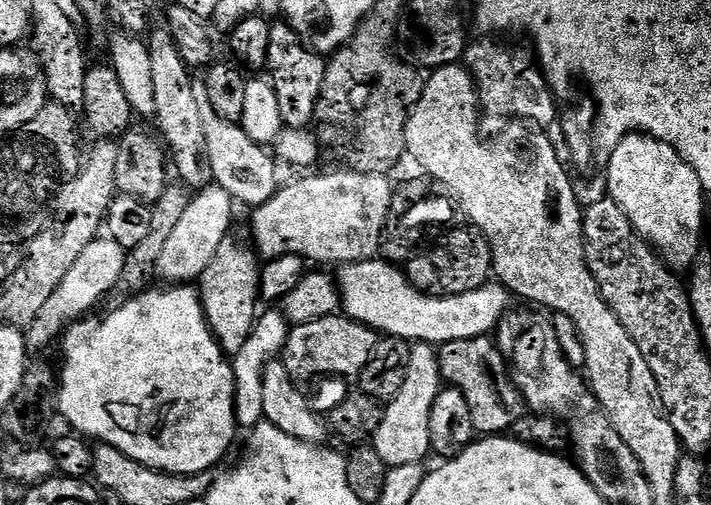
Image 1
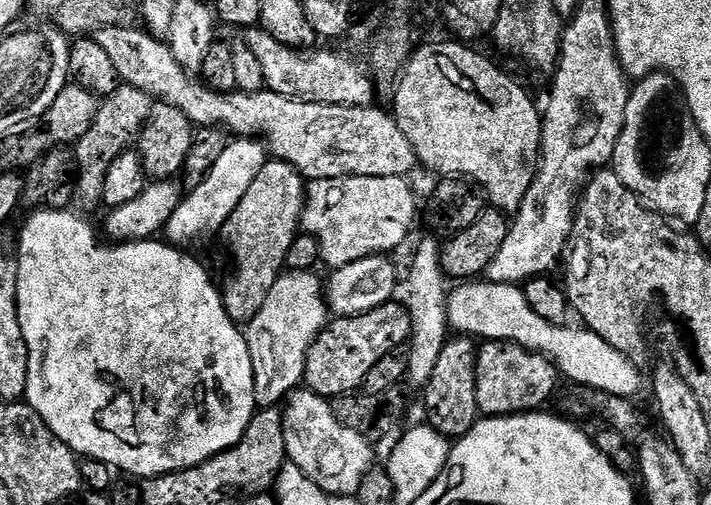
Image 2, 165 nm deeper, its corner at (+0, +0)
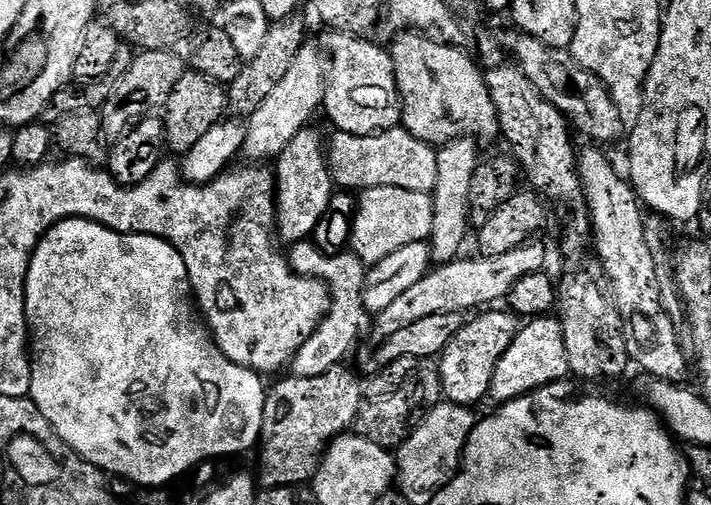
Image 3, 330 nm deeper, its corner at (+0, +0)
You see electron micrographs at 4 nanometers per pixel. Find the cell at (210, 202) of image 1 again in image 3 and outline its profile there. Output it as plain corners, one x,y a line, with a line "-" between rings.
305,42
295,55
285,78
278,82
277,89
248,118
243,155
254,159
251,160
254,162
263,161
260,159
268,156
279,157
282,150
289,145
290,139
309,125
309,119
323,105
326,84
327,71
323,51
318,44
316,46
312,42

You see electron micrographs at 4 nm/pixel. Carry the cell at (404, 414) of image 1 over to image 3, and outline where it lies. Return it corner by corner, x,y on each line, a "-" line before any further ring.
472,138
451,140
449,144
443,145
436,154
438,178
434,190
430,194
434,206
434,226
430,237
430,251
433,261
440,266
451,264
461,255
460,247
463,246
464,239
468,236
468,216
470,217
468,199
478,163
476,144
477,141

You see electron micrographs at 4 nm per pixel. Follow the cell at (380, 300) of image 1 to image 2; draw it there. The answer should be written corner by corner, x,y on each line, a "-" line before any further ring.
464,282
448,293
448,323
457,333
481,341
498,340
517,344
528,352
537,352
556,365
557,373
573,385
597,388
606,394
636,398
640,392
640,372
637,361
614,350
610,342
598,338
583,326
554,326
546,318
534,314
526,302
523,287
515,284

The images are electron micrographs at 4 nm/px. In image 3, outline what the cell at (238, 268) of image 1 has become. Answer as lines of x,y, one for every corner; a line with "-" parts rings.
312,126
304,127
300,133
290,139
289,145
279,154
274,164
274,175
276,177
276,231
285,245
291,246
300,240
309,239
313,235
321,219
328,210
334,195
334,181
332,170
328,167
326,155
325,137
320,137

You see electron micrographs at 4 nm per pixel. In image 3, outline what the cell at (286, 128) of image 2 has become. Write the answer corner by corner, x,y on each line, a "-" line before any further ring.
397,126
385,132
376,132
373,136
359,136
346,134
336,130
331,133
326,144
328,167
332,170
333,181
344,190
363,190
377,188
378,186
398,186
402,190
418,190
431,194
438,178
437,149
431,144
414,138
403,126

